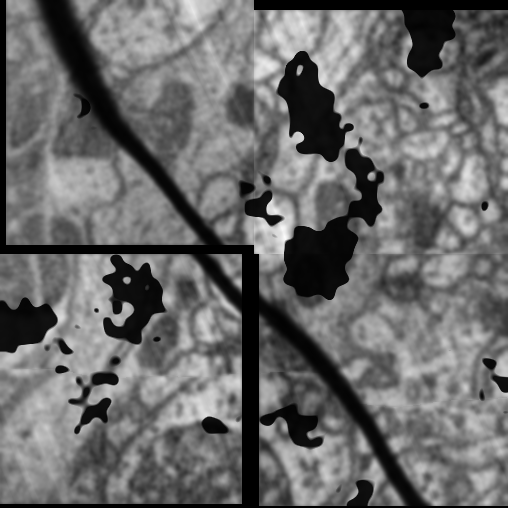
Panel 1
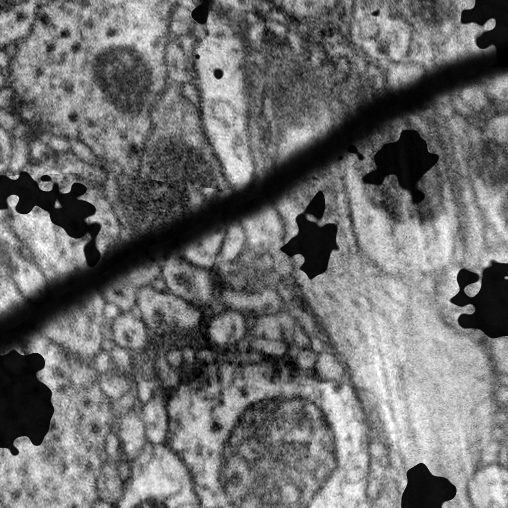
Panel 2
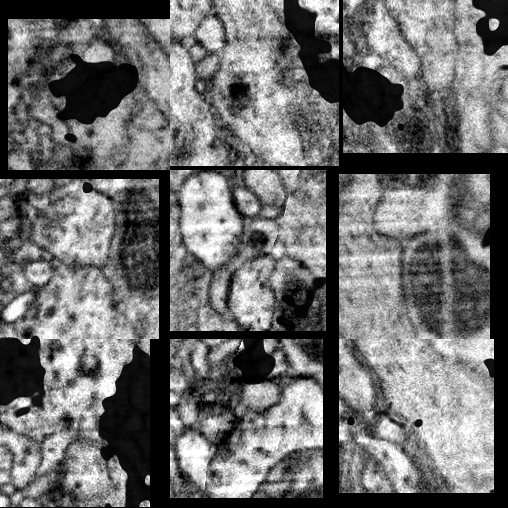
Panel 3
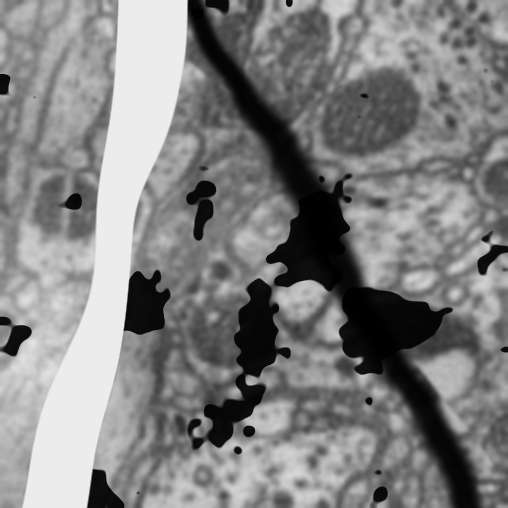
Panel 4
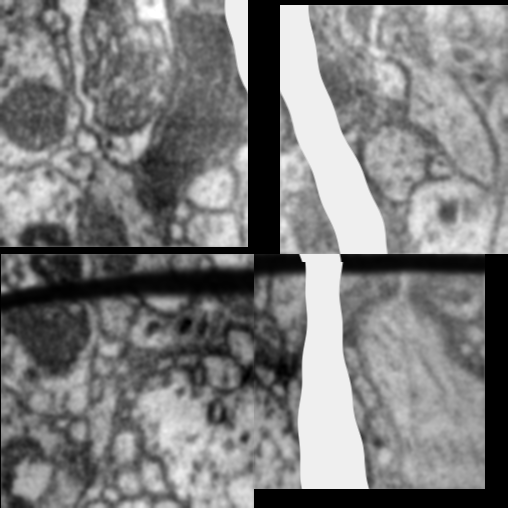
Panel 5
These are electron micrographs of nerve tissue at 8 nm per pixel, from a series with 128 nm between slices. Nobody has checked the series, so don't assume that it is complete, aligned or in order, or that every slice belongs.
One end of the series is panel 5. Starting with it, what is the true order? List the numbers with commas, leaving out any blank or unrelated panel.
5, 4, 2, 3, 1

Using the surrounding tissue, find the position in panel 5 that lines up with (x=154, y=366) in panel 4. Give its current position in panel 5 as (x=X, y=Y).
(x=294, y=299)

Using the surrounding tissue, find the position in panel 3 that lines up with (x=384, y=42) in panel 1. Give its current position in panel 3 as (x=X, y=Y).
(x=101, y=47)

